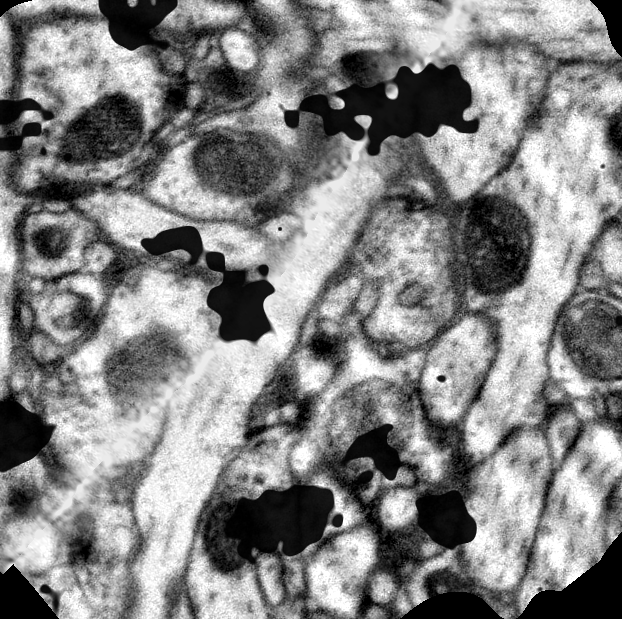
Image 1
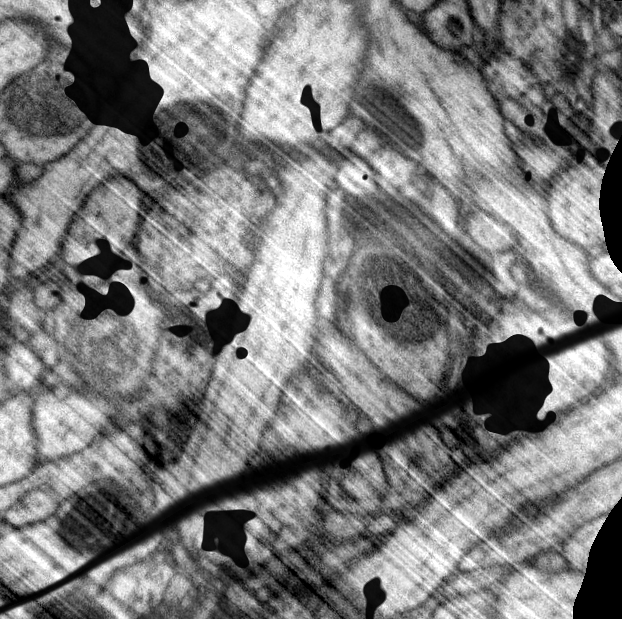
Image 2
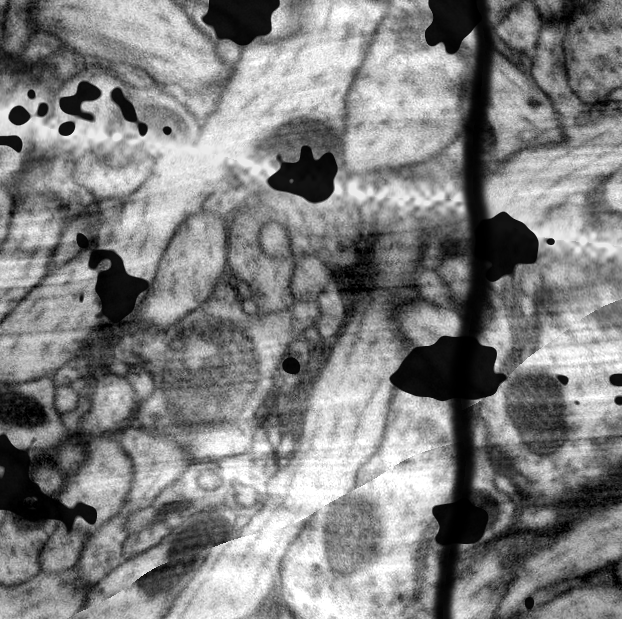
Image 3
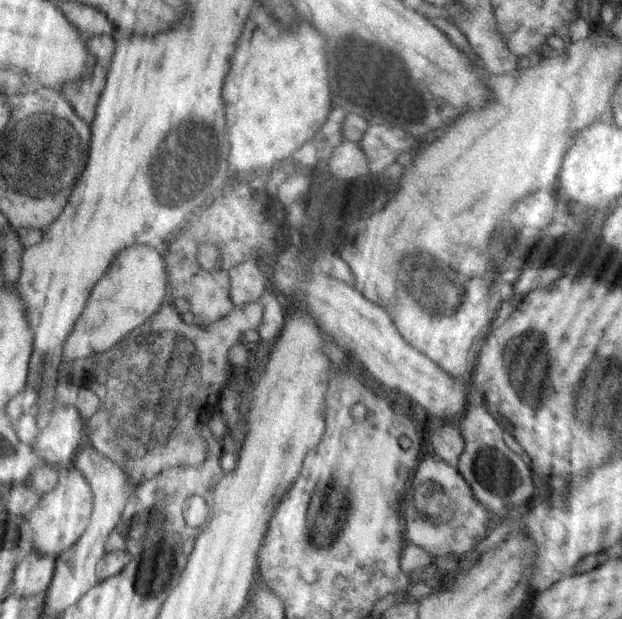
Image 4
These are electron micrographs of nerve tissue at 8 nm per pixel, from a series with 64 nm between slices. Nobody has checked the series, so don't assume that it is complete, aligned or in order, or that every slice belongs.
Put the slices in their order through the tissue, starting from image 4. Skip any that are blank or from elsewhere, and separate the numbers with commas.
4, 3, 1, 2

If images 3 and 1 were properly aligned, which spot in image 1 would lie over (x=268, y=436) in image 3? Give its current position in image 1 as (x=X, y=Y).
(x=281, y=421)

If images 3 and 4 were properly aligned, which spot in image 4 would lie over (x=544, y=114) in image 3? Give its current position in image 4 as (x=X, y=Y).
(x=482, y=75)

